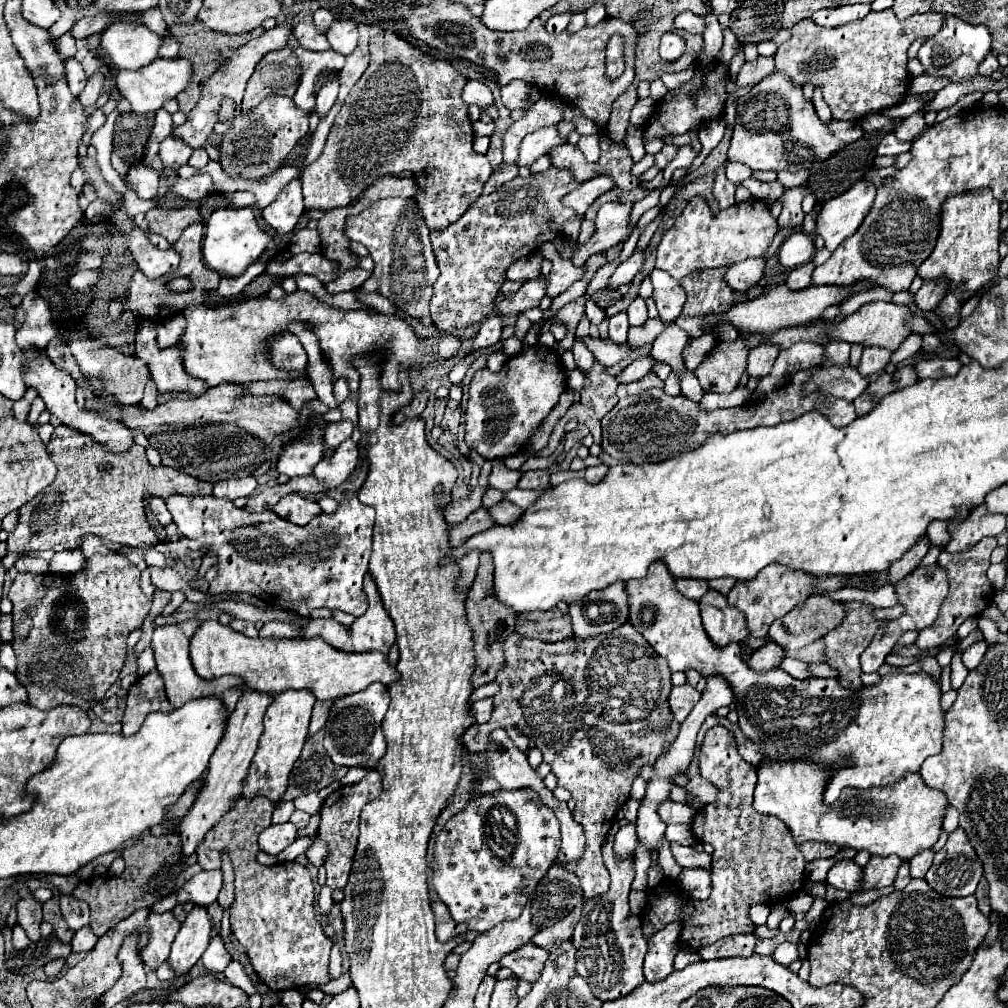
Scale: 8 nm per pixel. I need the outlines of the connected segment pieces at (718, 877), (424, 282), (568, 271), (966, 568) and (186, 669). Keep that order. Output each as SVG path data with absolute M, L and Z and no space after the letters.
M715 726L707 732L701 746L699 770L703 778L711 780L719 788L717 800L699 808L691 826L695 838L711 844L715 850L711 896L705 902L691 900L683 916L679 898L681 890L673 880L665 878L649 892L649 902L643 914L645 938L647 932L655 932L655 928L663 928L673 920L679 920L683 924L679 940L693 950L709 946L731 934L749 934L751 920L747 916L747 908L751 904L773 904L791 898L791 892L797 892L805 882L805 864L815 858L831 858L839 850L831 848L831 844L795 844L791 836L787 836L783 822L763 816L753 808L757 770L737 754L735 738L727 728Z
M381 198L357 216L349 216L343 226L343 234L349 240L361 242L375 262L371 278L361 288L365 292L379 290L397 308L405 310L421 324L431 326L429 300L433 296L431 286L439 276L439 268L435 264L429 242L429 228L423 220L419 204L409 198Z
M546 242L541 246L541 254L552 262L551 274L539 276L537 280L547 282L547 296L555 298L561 292L565 292L575 280L583 276L583 268L577 268L571 264L571 260L561 258L555 250L552 242Z
M987 536L983 540L979 540L975 546L971 546L969 550L961 552L961 554L949 554L947 550L941 550L937 566L943 568L947 572L949 578L949 594L941 604L941 612L937 616L937 620L925 628L923 632L919 632L915 646L921 650L929 650L933 646L941 646L947 640L951 640L955 636L955 630L959 628L959 624L967 618L967 616L979 616L983 612L983 608L991 602L993 598L993 586L987 580L985 572L989 568L989 556L993 552L993 548L997 546L997 540Z
M167 624L167 626L159 626L153 632L153 640L151 640L151 648L155 654L155 662L157 662L157 670L165 680L165 692L167 698L173 706L183 706L185 702L193 700L193 698L205 698L205 696L221 696L225 690L235 688L235 686L243 686L243 682L237 676L221 676L214 680L203 680L195 674L191 660L189 660L189 638L181 632L181 628L177 624Z

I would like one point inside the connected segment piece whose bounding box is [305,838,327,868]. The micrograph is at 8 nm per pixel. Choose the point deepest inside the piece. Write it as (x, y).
(316, 854)

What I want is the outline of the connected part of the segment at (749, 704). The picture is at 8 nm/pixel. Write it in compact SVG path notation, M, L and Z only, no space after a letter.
M651 564L649 574L643 580L629 580L625 584L631 600L629 600L629 622L637 632L655 648L659 656L669 662L671 672L687 672L697 670L705 678L721 676L731 684L733 696L737 702L739 726L743 734L759 744L763 754L761 764L785 760L785 762L813 762L829 768L829 780L823 792L823 802L833 804L843 788L885 788L897 784L909 772L919 772L921 764L941 752L941 734L943 734L943 712L941 712L941 686L925 672L917 674L889 674L883 676L881 684L869 686L863 690L845 690L839 686L835 678L809 678L797 680L791 674L773 668L771 672L755 672L749 670L741 658L741 648L737 642L729 642L727 646L715 646L707 632L703 630L699 606L695 600L689 600L679 594L675 588L675 578L667 572L665 564Z

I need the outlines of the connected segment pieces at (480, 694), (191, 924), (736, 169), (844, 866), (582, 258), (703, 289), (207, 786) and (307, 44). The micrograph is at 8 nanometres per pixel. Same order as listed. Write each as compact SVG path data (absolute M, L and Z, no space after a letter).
M489 682L487 686L479 686L473 694L471 694L471 700L469 700L469 704L473 704L475 700L481 700L481 698L489 698L489 696L493 696L495 692L497 692L497 684L495 682Z
M193 906L193 910L187 914L185 922L181 924L181 930L173 942L169 962L177 976L191 970L193 964L201 958L205 952L209 940L211 940L211 916L207 908Z
M727 162L725 164L725 174L733 184L737 184L737 182L743 182L745 178L751 176L751 168L745 166L745 164L739 164L739 162Z
M841 860L837 862L829 874L827 874L827 882L839 890L847 890L853 892L859 886L861 880L861 868L853 862L853 860Z
M609 202L603 204L597 212L595 218L595 232L591 234L591 238L585 244L575 242L573 244L573 264L583 266L589 256L603 252L611 246L615 246L617 242L625 240L627 236L627 222L629 222L629 212L631 212L631 202L627 204L619 204L619 202Z
M723 268L689 274L687 278L681 278L679 284L687 292L687 302L675 324L683 328L689 338L699 336L699 320L707 312L713 312L713 308L727 308L727 304L735 304L733 290L723 280Z
M245 690L241 700L237 702L237 708L233 710L233 714L227 722L225 736L209 760L207 776L203 780L203 786L199 788L197 800L189 808L189 812L183 816L183 822L179 824L181 852L185 858L197 850L197 846L205 840L205 834L219 820L219 816L223 816L227 810L231 810L235 800L241 798L243 780L249 774L249 766L251 766L253 754L257 750L257 740L261 736L261 720L263 720L263 714L271 702L273 702L271 694L263 694L257 690Z
M305 16L292 33L299 38L299 44L309 51L326 51L331 50L325 34L317 34L315 26L313 26L313 18Z

